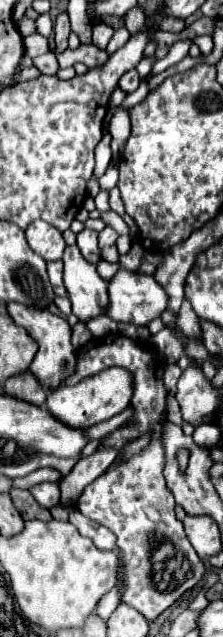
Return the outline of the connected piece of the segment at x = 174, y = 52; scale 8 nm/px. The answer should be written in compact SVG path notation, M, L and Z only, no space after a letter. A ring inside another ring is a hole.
M177 41L177 43L169 49L167 57L163 57L163 59L159 59L159 61L153 63L153 67L151 67L151 75L157 75L157 73L161 73L163 69L167 69L169 65L179 63L179 61L189 53L189 45L191 45L191 41Z

